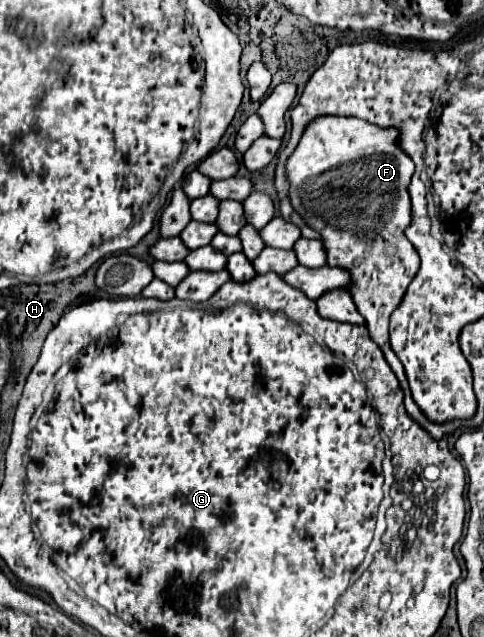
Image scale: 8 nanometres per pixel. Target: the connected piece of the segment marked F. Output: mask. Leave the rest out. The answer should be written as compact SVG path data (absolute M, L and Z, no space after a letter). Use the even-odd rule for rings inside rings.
M322 115L320 119L312 119L304 135L300 137L300 143L296 151L288 157L286 161L286 179L290 183L290 203L294 211L300 213L300 217L306 221L308 227L320 233L320 239L324 243L326 251L326 263L330 267L344 267L346 271L352 271L352 287L348 287L360 315L366 319L366 327L370 331L370 337L374 343L380 345L388 365L396 373L400 387L404 391L404 405L408 415L424 427L432 439L440 441L444 435L452 435L454 431L466 427L464 421L450 421L442 425L430 423L422 411L416 407L410 395L410 387L404 375L404 367L400 359L394 355L390 349L388 341L388 317L390 313L400 305L410 281L420 269L420 259L414 249L414 245L406 239L404 229L410 225L410 215L412 215L412 205L408 199L408 183L414 175L414 163L412 159L402 151L400 143L396 143L400 131L390 127L382 129L376 125L370 125L362 119L356 117L332 117L332 115Z

